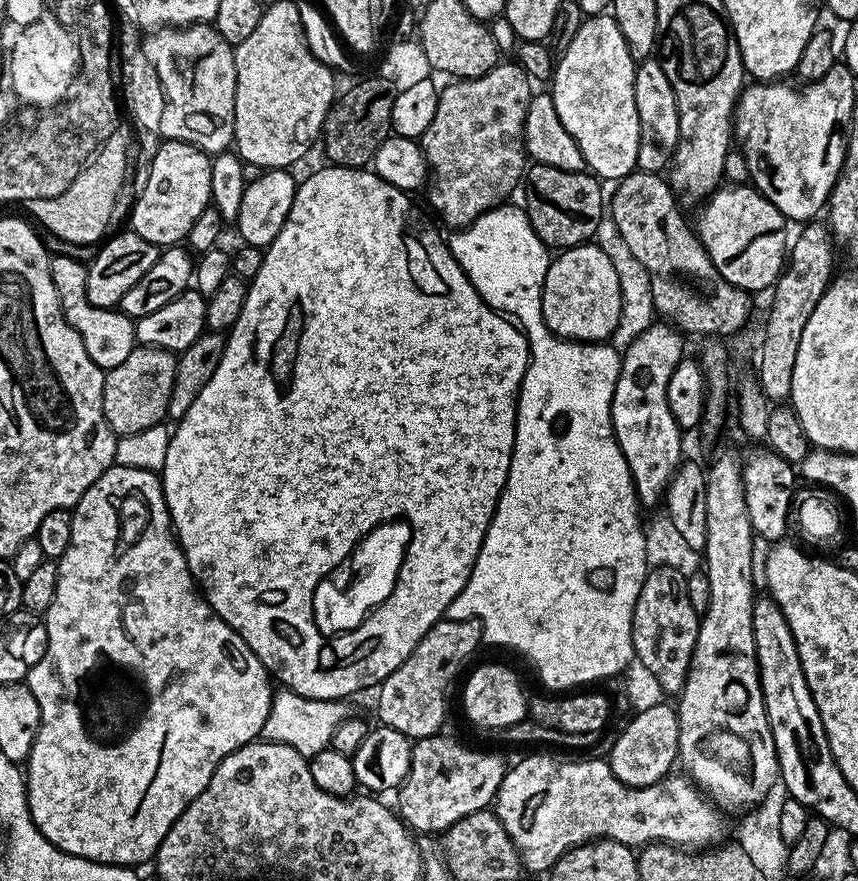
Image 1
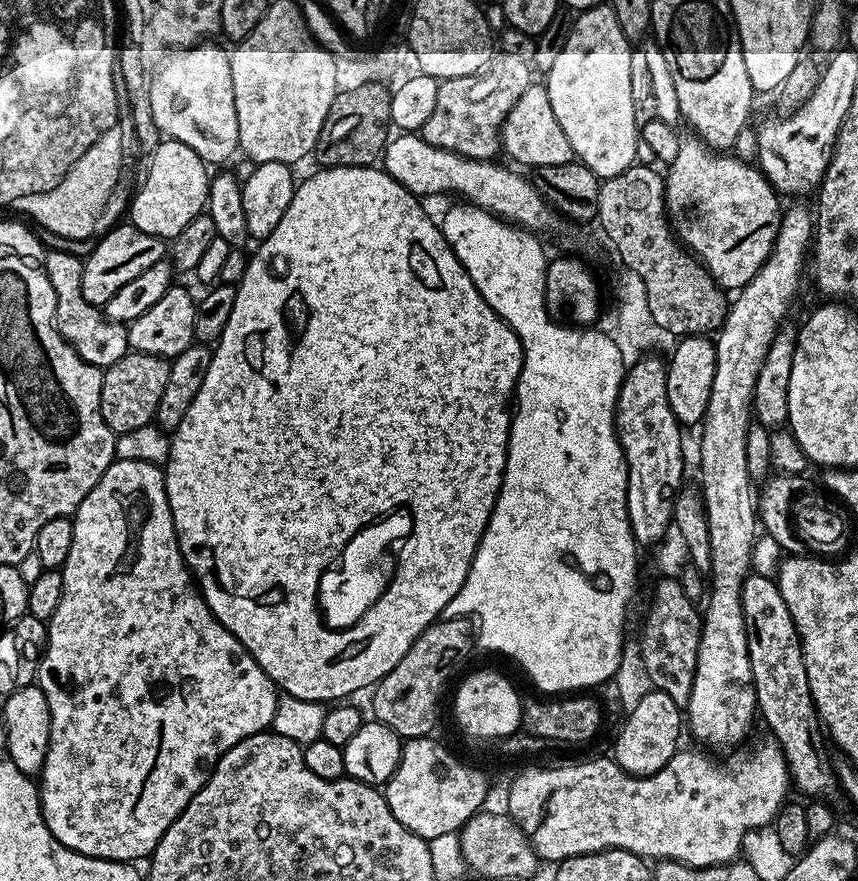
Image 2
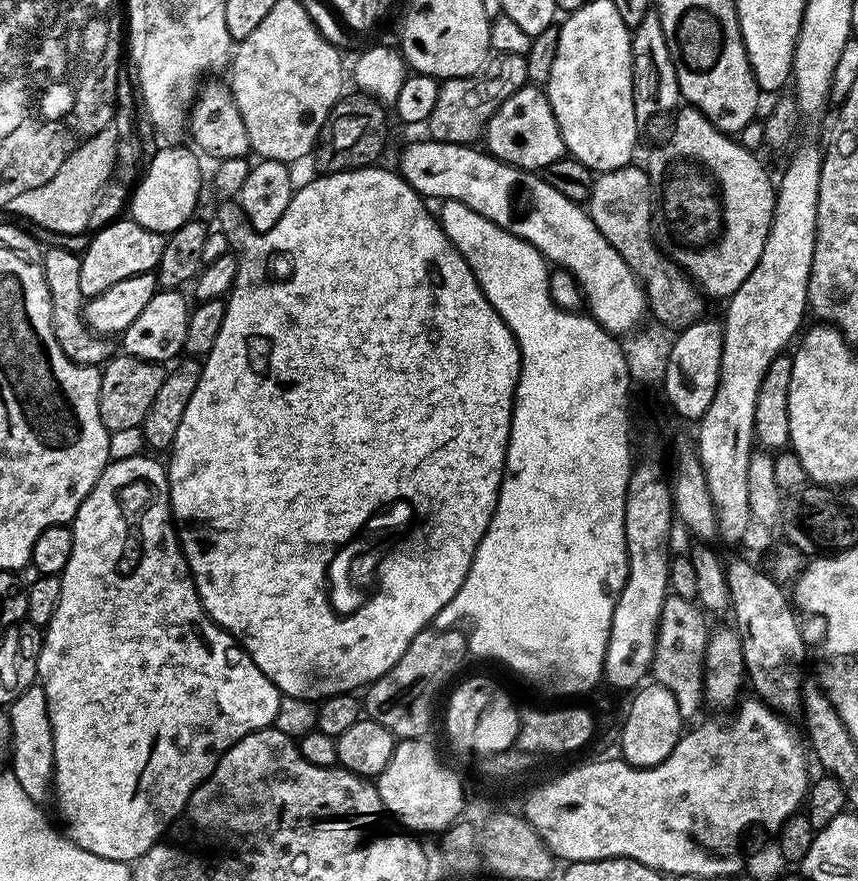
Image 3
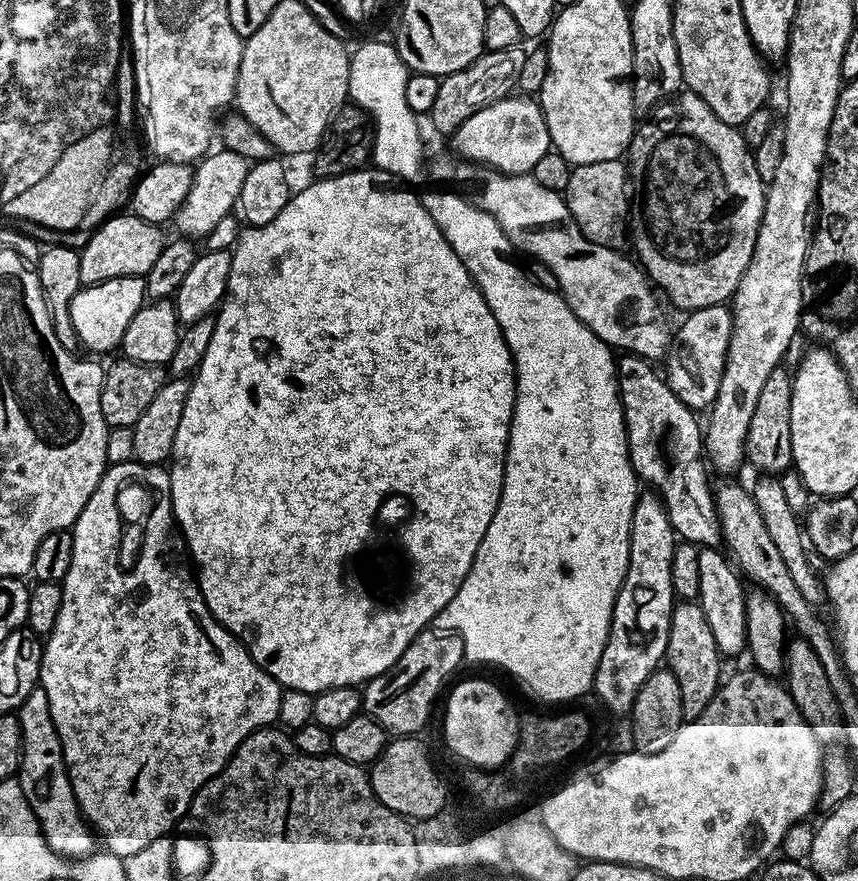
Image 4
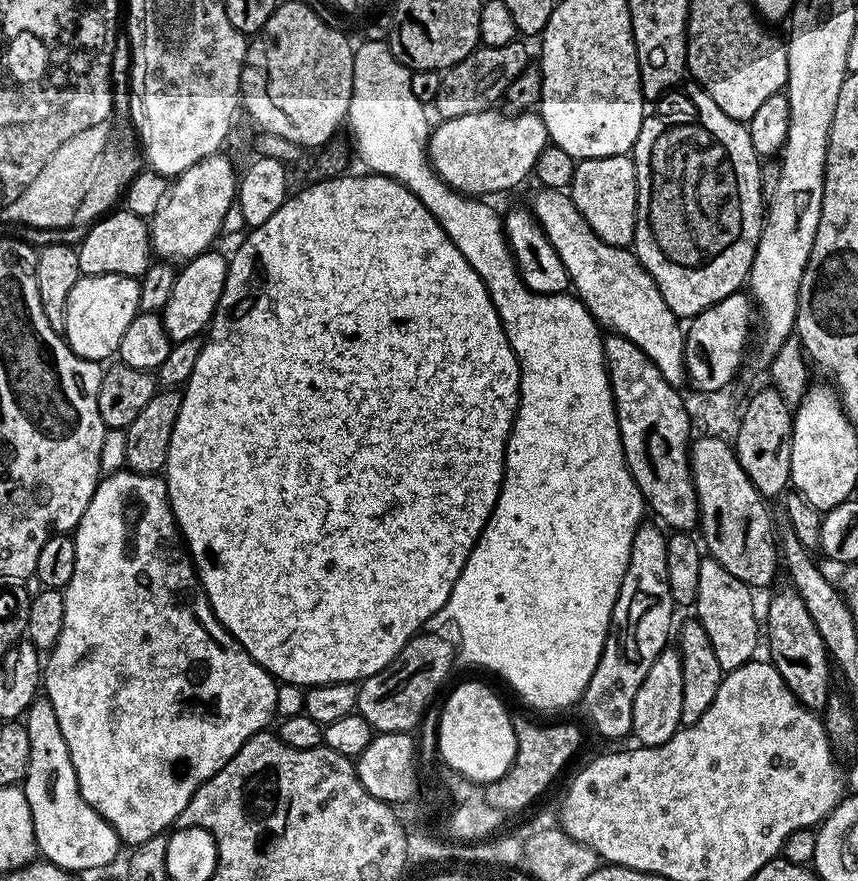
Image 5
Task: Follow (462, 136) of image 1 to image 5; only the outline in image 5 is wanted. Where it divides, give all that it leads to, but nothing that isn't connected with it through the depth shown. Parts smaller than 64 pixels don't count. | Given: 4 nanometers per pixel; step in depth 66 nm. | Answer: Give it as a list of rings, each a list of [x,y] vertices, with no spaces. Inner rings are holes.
[[[523,43],[507,44],[506,46],[477,46],[462,62],[452,68],[443,69],[438,94],[434,101],[443,119],[462,118],[462,114],[487,112],[493,106],[499,105],[504,98],[504,92],[522,74],[524,68],[529,67],[528,52]]]

